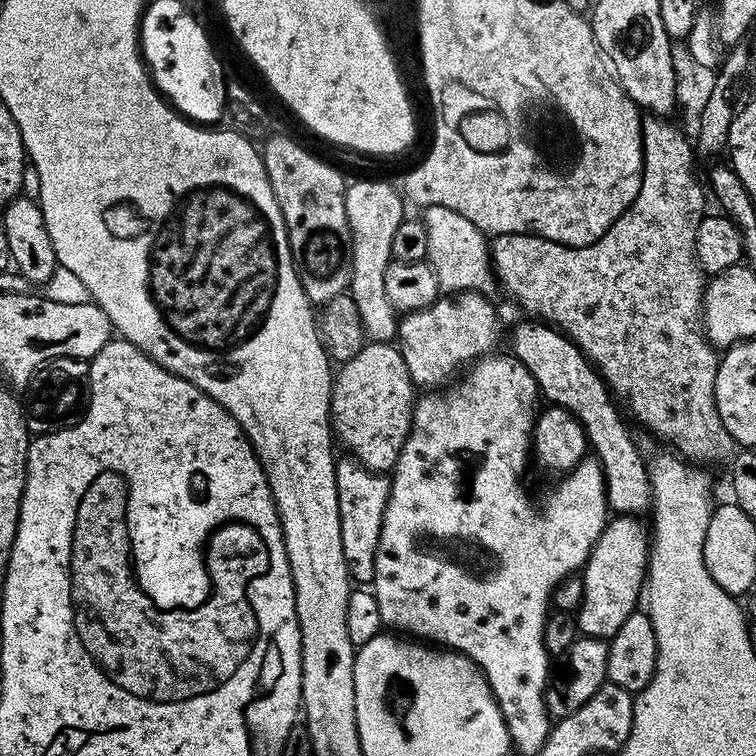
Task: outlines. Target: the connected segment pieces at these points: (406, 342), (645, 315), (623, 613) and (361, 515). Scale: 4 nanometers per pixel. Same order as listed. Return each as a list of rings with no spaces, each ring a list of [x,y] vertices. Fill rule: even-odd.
[[[474,291],[444,294],[429,308],[405,315],[399,321],[398,347],[413,385],[424,390],[439,389],[465,366],[495,349],[492,347],[500,340],[500,320],[488,298],[485,293]]]
[[[648,118],[643,121],[640,133],[644,139],[644,169],[640,175],[640,189],[634,198],[634,202],[617,220],[612,223],[610,230],[602,234],[600,240],[596,240],[590,246],[578,246],[571,248],[558,242],[550,242],[541,236],[533,236],[532,233],[526,234],[502,234],[501,236],[491,237],[490,240],[490,259],[494,269],[495,279],[501,284],[522,307],[528,312],[533,312],[533,317],[547,322],[553,326],[559,326],[564,335],[569,340],[573,340],[584,355],[592,361],[593,365],[603,376],[609,389],[621,401],[628,400],[628,408],[649,428],[652,432],[657,432],[664,440],[669,440],[671,447],[677,453],[683,454],[689,461],[704,462],[700,460],[724,460],[727,461],[734,452],[734,441],[722,418],[718,414],[716,405],[716,368],[720,364],[720,356],[717,349],[713,348],[708,342],[707,336],[702,331],[702,313],[704,310],[704,289],[706,287],[706,273],[700,267],[696,257],[696,235],[700,221],[706,215],[704,209],[704,196],[706,200],[706,188],[696,177],[696,168],[692,165],[692,152],[694,144],[688,140],[672,125],[673,121],[668,118]]]
[[[616,514],[602,530],[594,550],[584,563],[584,600],[575,613],[577,629],[583,635],[611,638],[626,618],[637,611],[650,567],[650,532],[643,519]]]
[[[354,458],[337,459],[338,514],[342,530],[342,554],[346,558],[349,577],[357,585],[368,586],[376,578],[376,555],[380,545],[382,518],[392,489],[391,479],[385,473],[371,472]]]

